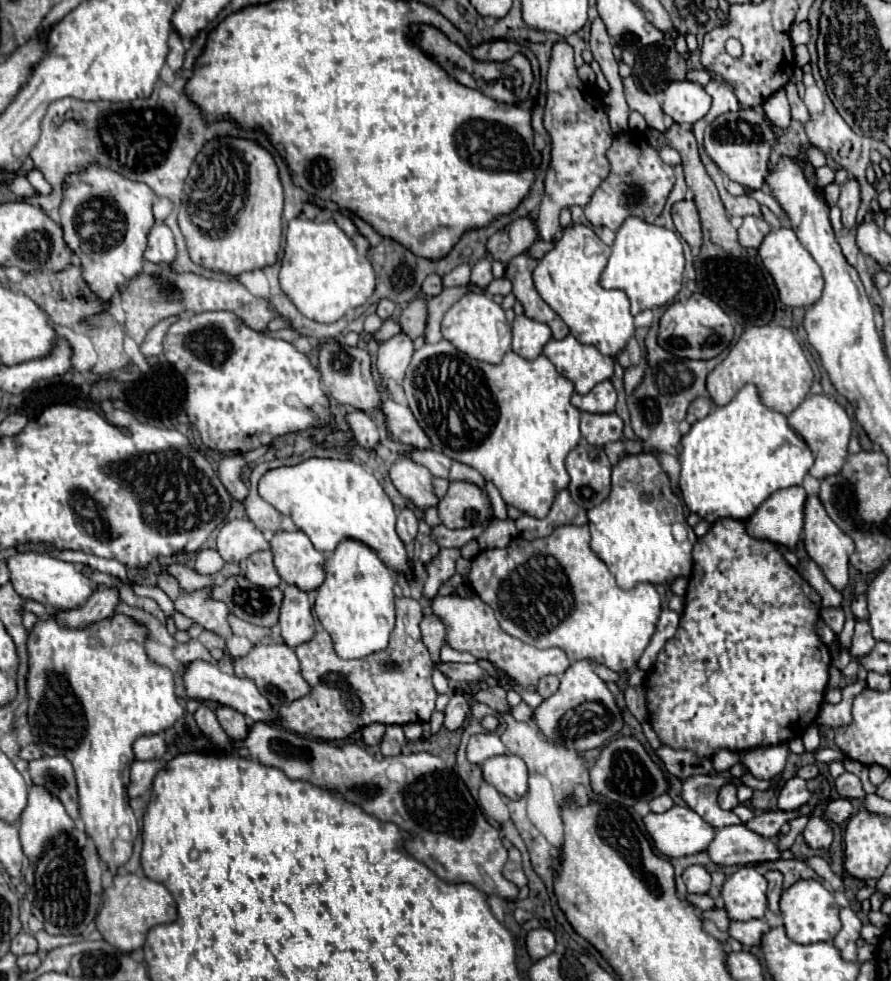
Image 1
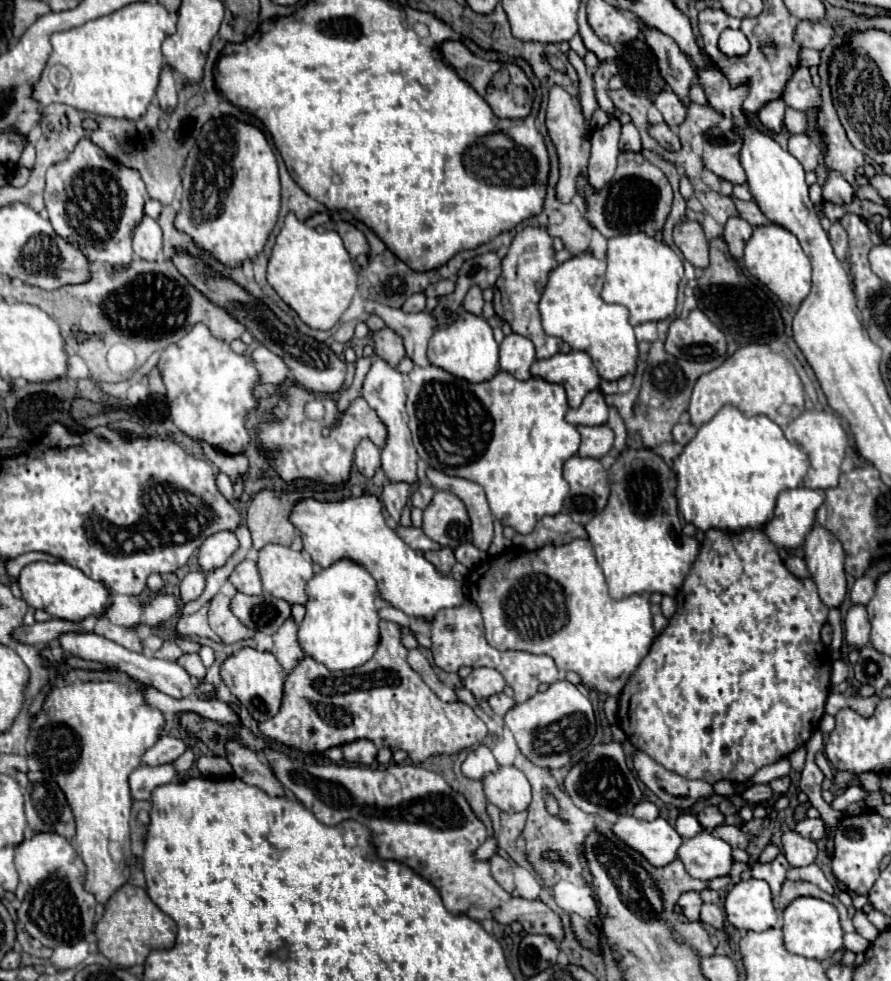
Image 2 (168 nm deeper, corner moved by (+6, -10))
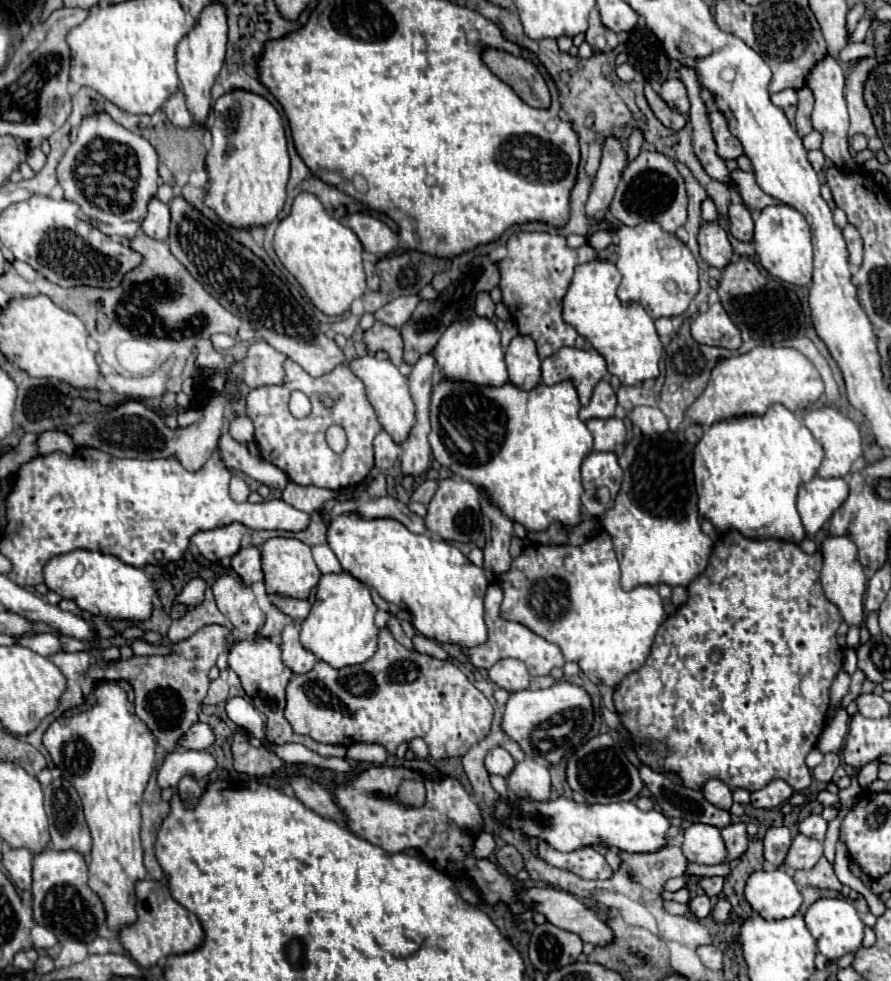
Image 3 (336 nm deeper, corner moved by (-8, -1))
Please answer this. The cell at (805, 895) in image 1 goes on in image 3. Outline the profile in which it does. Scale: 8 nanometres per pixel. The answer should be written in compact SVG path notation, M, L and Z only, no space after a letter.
M818 899L814 905L808 907L806 915L806 927L810 931L810 935L816 939L818 951L828 959L828 961L836 961L838 957L846 955L846 953L854 953L860 945L862 945L862 937L864 937L864 923L858 917L858 911L854 909L854 905L844 899Z

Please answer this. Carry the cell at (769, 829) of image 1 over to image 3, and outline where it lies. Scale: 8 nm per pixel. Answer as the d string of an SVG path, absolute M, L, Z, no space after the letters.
M732 823L728 827L722 829L722 839L726 843L726 863L740 859L748 847L748 833L746 833L746 825L744 823Z

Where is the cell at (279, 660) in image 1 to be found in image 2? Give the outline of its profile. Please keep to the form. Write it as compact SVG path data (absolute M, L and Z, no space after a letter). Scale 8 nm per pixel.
M242 648L224 660L220 668L220 676L222 676L222 682L230 688L230 692L240 700L240 704L252 714L254 720L262 722L266 718L276 716L276 712L280 710L286 672L284 668L280 668L280 662L276 660L276 656L272 656L272 652Z

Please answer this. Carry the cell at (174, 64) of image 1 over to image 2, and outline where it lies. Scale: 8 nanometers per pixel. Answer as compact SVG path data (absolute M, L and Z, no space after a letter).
M164 64L162 68L162 74L160 74L160 84L158 84L158 102L164 110L172 112L176 108L176 102L178 102L178 90L176 90L176 80L174 80L174 70L172 66Z

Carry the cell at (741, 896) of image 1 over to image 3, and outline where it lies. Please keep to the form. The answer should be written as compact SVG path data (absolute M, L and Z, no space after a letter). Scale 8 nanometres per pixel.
M784 869L756 871L750 875L744 891L752 909L764 919L792 917L802 905L802 893Z

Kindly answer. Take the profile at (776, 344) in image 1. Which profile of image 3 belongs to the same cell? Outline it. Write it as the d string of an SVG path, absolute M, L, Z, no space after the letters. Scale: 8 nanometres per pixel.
M754 347L744 355L736 355L720 361L714 371L704 393L686 409L686 417L702 427L710 427L710 423L718 423L718 419L730 419L730 415L764 415L770 405L782 403L786 409L798 413L810 405L814 405L824 395L824 383L820 379L818 369L796 349L788 347Z

